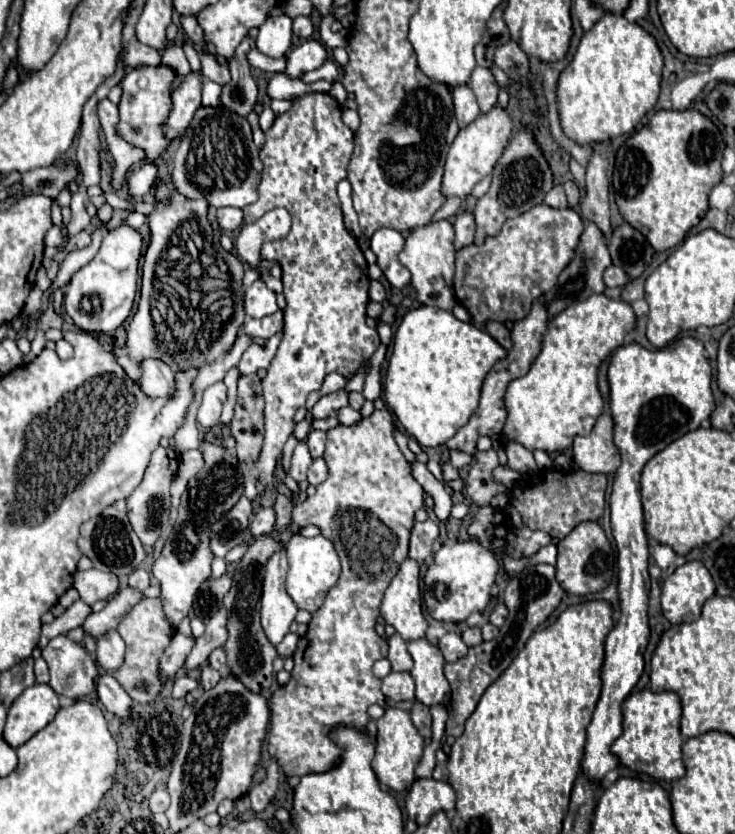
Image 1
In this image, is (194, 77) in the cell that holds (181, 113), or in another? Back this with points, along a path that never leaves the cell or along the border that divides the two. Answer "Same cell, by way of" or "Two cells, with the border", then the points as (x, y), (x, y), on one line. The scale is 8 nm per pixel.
Same cell, by way of (185, 96)

